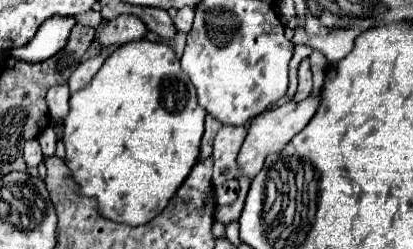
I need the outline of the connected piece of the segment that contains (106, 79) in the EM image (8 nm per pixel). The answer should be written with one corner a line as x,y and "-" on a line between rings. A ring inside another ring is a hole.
135,41
135,43
125,43
119,49
115,49
107,61
103,63
103,67
99,69
99,73
91,79
91,83
81,89
75,91
69,97
69,113
63,119
63,143
65,143
65,159
67,159
67,167
71,171
71,177
75,181
75,185
79,187
79,195
83,197
93,197
97,199
97,209
103,217
115,221
115,223
123,223
123,225
131,225
131,227
139,227
139,225
147,225
155,215
159,215
167,203
171,201
171,197
177,193
179,185
185,181
185,177
189,175
189,171
193,169
193,165
197,163
199,157
199,143
201,143
201,135
203,135
203,121
205,121
205,111
199,107
197,103
197,95
195,95
195,87
191,85
191,81
177,81
179,77
179,65
175,65
177,61
175,53
171,47
163,45
163,43
153,43
153,41

